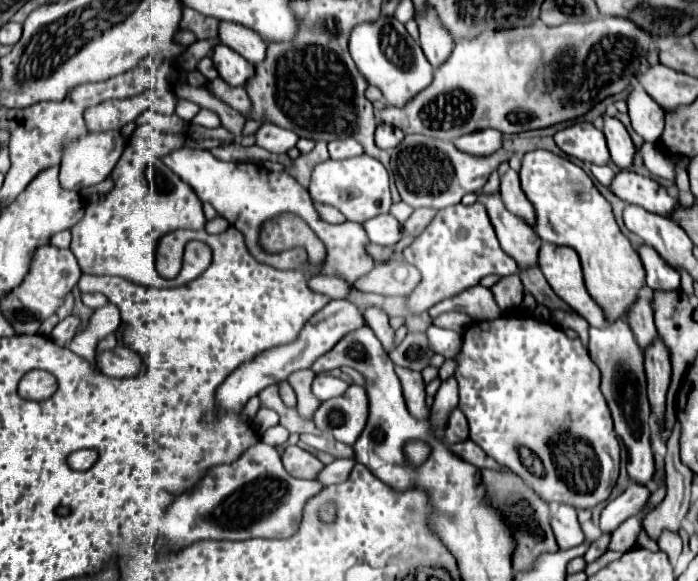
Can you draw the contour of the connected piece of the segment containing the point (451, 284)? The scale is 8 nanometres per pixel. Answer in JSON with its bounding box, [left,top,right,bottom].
[402,201,518,315]

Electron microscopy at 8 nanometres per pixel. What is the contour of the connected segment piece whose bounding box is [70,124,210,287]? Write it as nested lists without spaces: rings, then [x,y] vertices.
[[[141,125],[132,133],[120,163],[112,171],[114,189],[100,203],[86,203],[84,219],[72,227],[72,253],[86,275],[118,275],[132,283],[148,287],[178,287],[196,279],[206,271],[210,261],[206,255],[186,255],[182,271],[176,279],[162,279],[154,267],[158,241],[176,229],[204,229],[206,217],[202,203],[184,181],[160,163],[160,155],[182,147],[184,135],[162,135],[149,125]]]

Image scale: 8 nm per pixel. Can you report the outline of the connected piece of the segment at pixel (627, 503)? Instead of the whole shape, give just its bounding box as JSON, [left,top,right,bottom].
[600,483,648,533]

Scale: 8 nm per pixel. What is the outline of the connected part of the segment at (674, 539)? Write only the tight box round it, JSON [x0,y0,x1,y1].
[658,531,682,563]

